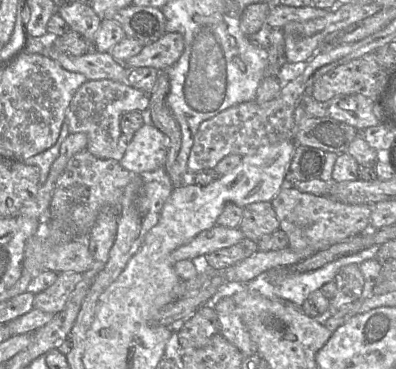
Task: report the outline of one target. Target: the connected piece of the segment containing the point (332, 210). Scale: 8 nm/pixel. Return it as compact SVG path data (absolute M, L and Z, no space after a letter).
M285 183L285 186L273 198L272 205L280 221L280 229L288 236L288 247L295 252L308 247L320 252L371 230L369 225L371 206L344 204L328 196L303 193L290 183Z

